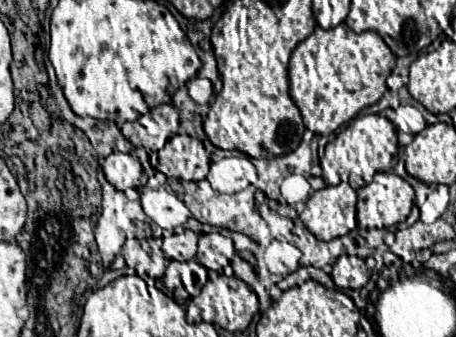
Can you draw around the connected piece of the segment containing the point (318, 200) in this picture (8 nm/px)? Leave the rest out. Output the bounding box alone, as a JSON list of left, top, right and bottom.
[300,182,356,242]

